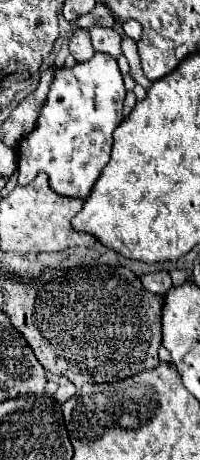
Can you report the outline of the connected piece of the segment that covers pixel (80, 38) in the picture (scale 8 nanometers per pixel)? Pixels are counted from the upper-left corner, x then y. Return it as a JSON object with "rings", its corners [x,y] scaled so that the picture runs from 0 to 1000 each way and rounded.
{"rings":[[[395,63],[365,72],[365,80],[345,85],[345,115],[375,124],[385,137],[425,137],[475,120],[475,107],[455,102],[435,67]]]}

